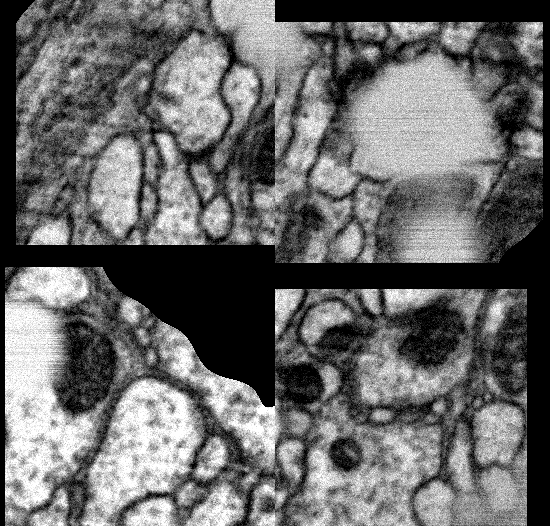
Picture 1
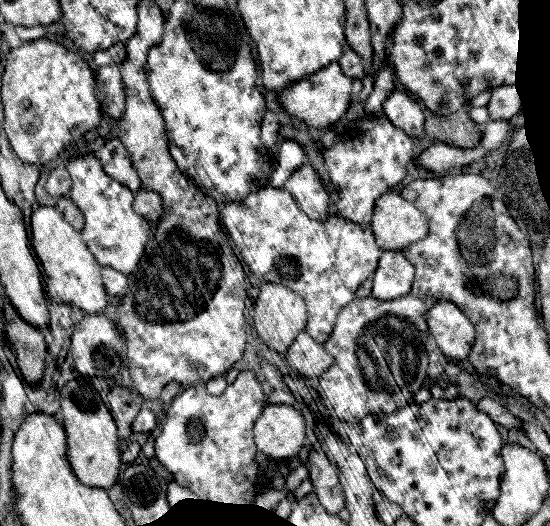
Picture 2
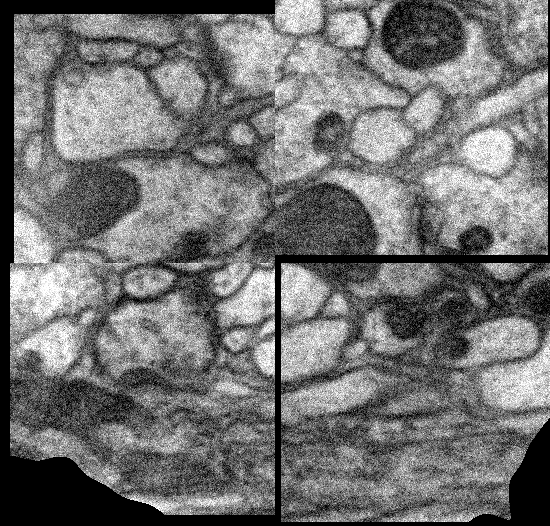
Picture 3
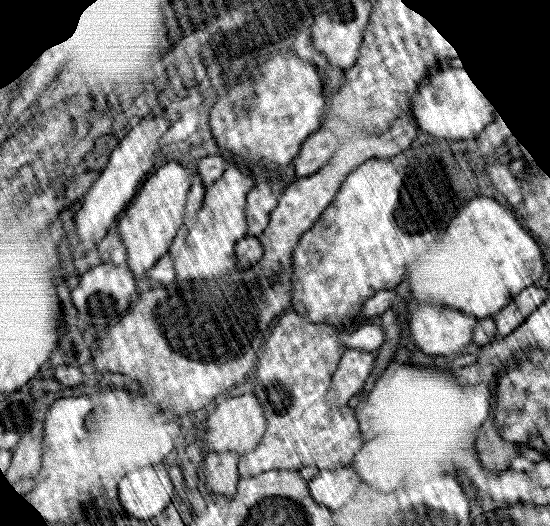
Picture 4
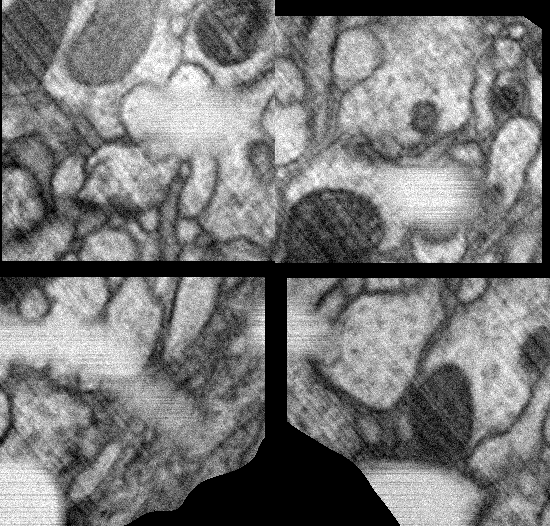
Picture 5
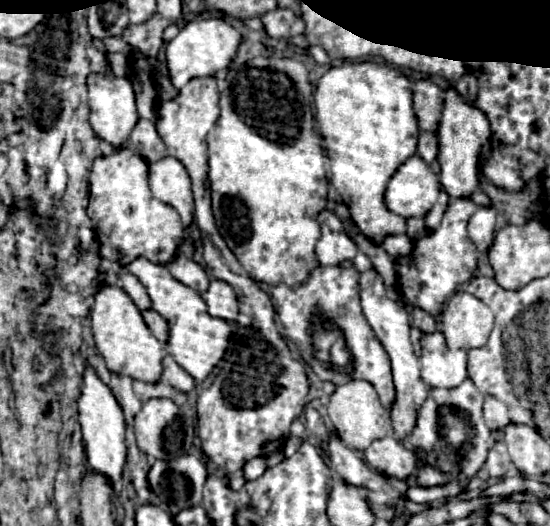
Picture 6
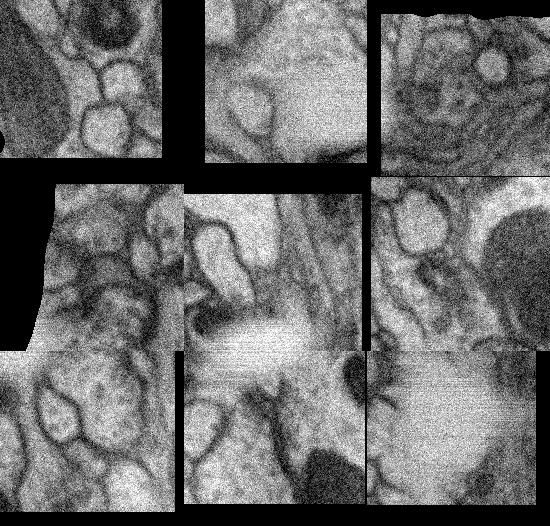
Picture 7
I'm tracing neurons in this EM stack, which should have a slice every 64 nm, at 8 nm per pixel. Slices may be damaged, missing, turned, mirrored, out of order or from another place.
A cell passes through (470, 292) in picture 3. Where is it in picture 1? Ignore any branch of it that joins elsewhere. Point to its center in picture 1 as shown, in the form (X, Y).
(299, 425)

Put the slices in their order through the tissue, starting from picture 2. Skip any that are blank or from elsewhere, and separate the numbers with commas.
2, 4, 3, 5, 7, 6, 1

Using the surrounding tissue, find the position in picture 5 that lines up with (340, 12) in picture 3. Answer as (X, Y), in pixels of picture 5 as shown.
(168, 80)

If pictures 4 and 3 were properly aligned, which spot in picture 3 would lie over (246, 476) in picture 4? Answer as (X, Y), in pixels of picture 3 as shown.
(406, 94)

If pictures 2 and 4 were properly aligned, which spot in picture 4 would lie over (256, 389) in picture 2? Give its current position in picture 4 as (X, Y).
(164, 448)

